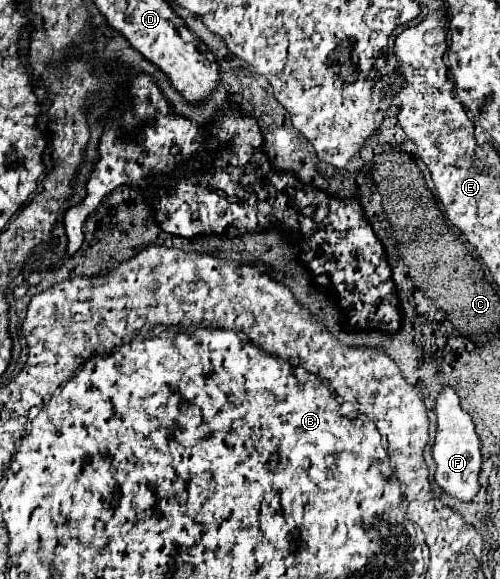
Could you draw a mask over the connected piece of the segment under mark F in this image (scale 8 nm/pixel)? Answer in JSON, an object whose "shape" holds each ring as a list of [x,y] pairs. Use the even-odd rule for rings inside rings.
{"shape":[[[447,384],[441,386],[437,400],[435,400],[435,414],[437,414],[437,434],[435,444],[431,448],[431,456],[437,464],[435,470],[435,482],[451,496],[469,502],[479,492],[477,474],[481,468],[481,452],[479,452],[479,438],[475,434],[475,426],[471,422],[471,416],[459,406],[459,396],[455,390]]]}

